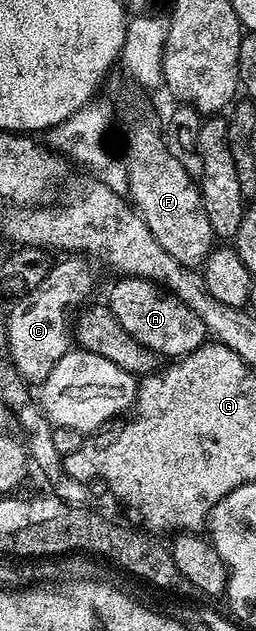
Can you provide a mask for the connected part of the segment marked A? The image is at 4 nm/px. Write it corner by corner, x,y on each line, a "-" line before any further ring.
124,276
116,281
120,282
113,284
106,305
118,320
118,324
122,324
122,328
126,328
126,332
130,332
130,336
134,336
138,344
150,348
155,354
168,360
182,358
204,345
206,331
202,320
186,303
178,300
178,296
148,278

